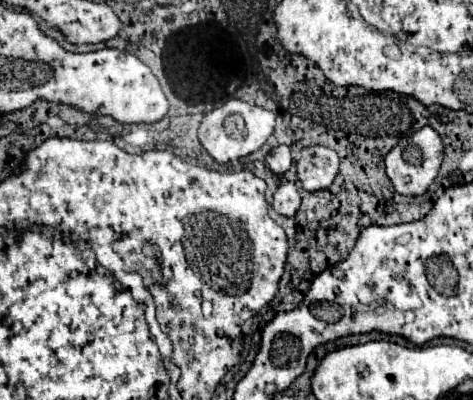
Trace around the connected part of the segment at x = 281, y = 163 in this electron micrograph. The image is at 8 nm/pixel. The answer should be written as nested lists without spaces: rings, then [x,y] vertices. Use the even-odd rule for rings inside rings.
[[[276,145],[270,149],[270,153],[266,155],[266,165],[270,167],[270,171],[278,177],[282,177],[290,165],[292,165],[292,157],[290,157],[290,147],[288,145]]]

